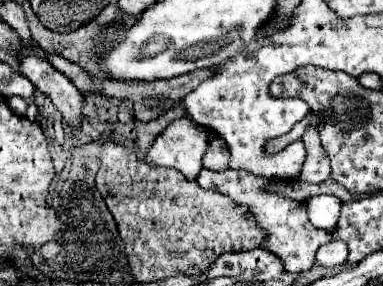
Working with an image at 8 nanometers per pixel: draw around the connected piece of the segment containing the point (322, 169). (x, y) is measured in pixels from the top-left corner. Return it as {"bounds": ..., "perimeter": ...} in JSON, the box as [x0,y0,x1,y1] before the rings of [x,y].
{"bounds":[299,126,330,184],"perimeter":[[[316,126],[306,128],[302,142],[304,142],[304,148],[306,148],[306,160],[304,160],[299,179],[309,181],[309,177],[312,177],[312,182],[316,182],[316,184],[328,180],[330,164],[328,164],[328,156],[324,152],[324,148],[320,144]]]}

